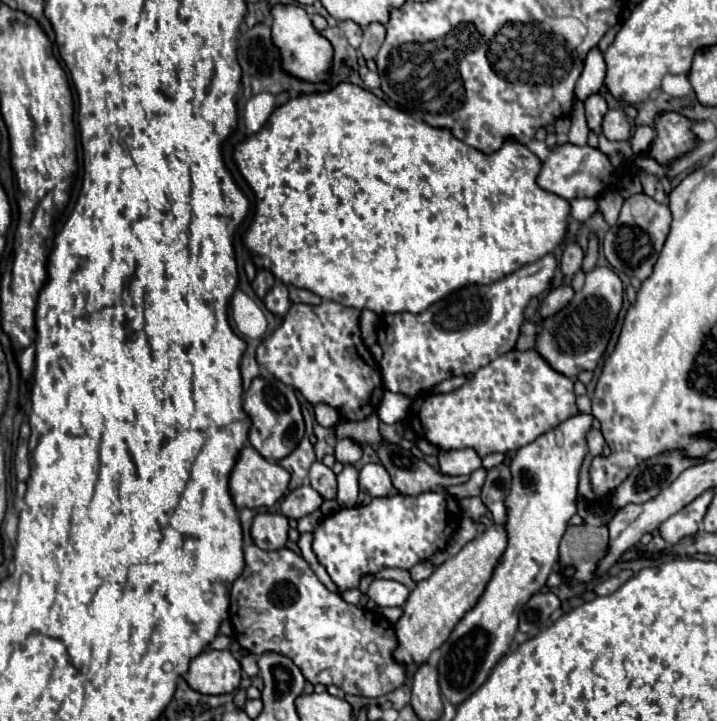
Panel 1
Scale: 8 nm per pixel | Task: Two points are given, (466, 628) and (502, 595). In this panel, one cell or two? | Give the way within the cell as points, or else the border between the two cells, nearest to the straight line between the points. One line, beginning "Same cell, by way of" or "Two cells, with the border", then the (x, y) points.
Same cell, by way of (477, 613)

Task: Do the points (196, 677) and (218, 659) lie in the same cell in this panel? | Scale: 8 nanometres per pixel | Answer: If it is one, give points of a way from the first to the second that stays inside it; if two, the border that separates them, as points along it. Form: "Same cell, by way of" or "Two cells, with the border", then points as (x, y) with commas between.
Same cell, by way of (202, 661)

